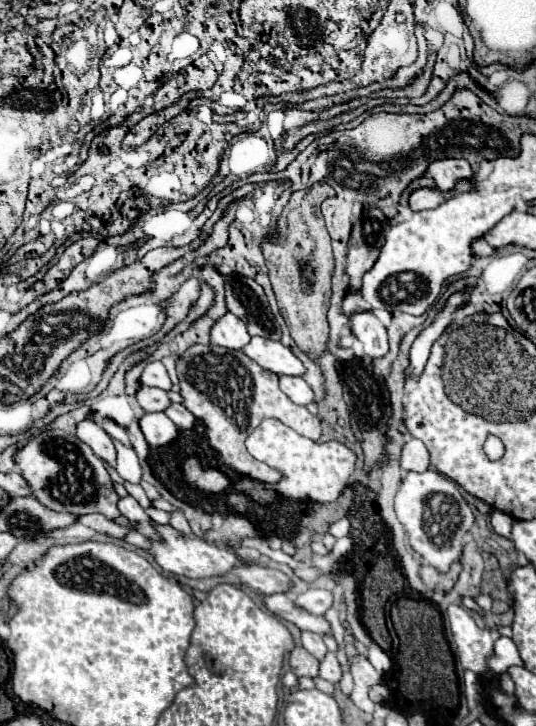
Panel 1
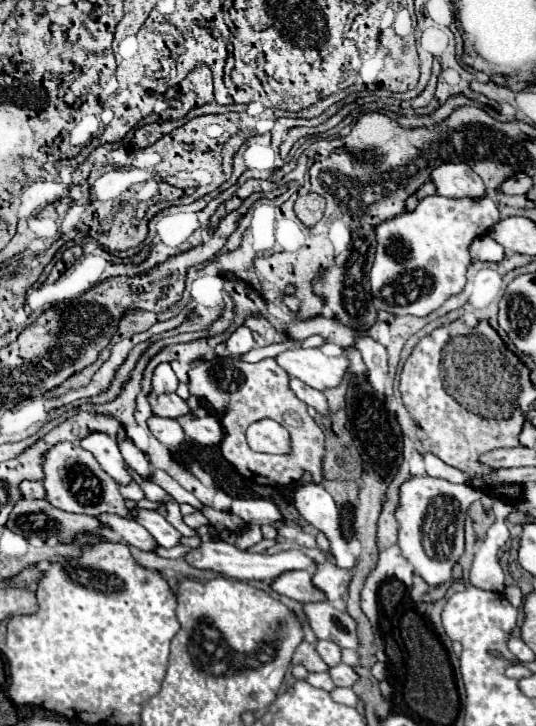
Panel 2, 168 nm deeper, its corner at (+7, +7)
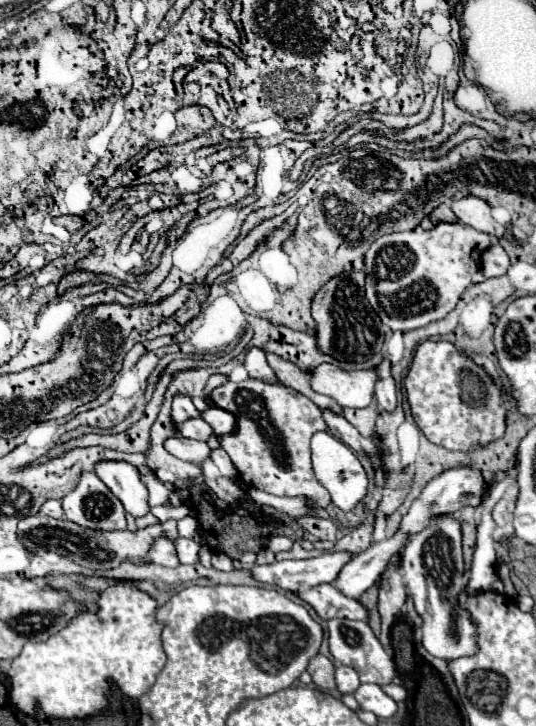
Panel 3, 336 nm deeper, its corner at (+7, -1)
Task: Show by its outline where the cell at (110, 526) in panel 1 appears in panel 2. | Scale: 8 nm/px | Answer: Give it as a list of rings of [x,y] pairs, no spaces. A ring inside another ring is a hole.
[[[102,514],[98,516],[98,520],[116,530],[130,546],[136,546],[144,552],[156,552],[158,548],[158,542],[152,538],[152,534],[142,526],[138,524],[136,520],[130,520],[130,518],[122,518],[122,516],[116,516],[116,514]]]

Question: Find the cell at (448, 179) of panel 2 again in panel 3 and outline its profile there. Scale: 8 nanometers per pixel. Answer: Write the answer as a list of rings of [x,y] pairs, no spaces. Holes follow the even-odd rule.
[[[472,194],[454,198],[452,202],[452,212],[456,214],[456,218],[480,232],[486,232],[490,236],[500,238],[504,234],[504,226],[500,226],[492,214],[490,214],[490,206],[488,202],[484,202],[482,198],[476,198]]]

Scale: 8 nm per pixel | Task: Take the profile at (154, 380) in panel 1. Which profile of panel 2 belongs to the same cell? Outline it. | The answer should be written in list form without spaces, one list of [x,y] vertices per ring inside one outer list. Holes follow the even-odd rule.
[[[160,364],[154,372],[154,392],[156,394],[170,394],[170,392],[176,392],[180,380],[176,378],[174,370],[170,368],[170,364]]]

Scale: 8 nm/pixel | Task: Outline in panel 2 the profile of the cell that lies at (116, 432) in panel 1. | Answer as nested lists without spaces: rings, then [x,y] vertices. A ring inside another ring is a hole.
[[[124,438],[122,442],[120,442],[120,452],[122,452],[122,456],[124,456],[124,460],[126,460],[126,464],[136,472],[136,474],[140,474],[142,478],[150,478],[150,462],[146,460],[146,456],[132,444],[132,440],[128,440],[128,438]]]

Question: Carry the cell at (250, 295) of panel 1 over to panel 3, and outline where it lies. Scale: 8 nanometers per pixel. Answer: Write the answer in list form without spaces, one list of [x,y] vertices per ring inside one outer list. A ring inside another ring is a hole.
[[[266,352],[266,358],[268,358],[268,364],[272,366],[274,374],[278,376],[278,380],[284,386],[290,386],[290,388],[298,390],[300,394],[304,394],[306,398],[310,398],[320,408],[330,408],[330,410],[342,414],[342,408],[334,400],[330,400],[328,396],[322,396],[322,394],[316,394],[310,388],[308,376],[304,376],[304,372],[294,362],[284,362],[284,358],[276,358],[276,354],[268,354],[268,352]]]

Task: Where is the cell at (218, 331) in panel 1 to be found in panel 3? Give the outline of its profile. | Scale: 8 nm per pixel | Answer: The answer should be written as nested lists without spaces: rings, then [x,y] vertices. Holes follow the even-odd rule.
[[[252,346],[246,350],[246,356],[244,356],[244,368],[248,370],[248,374],[252,378],[260,378],[264,382],[276,382],[276,374],[272,372],[272,368],[268,366],[266,362],[266,356],[260,348]]]

